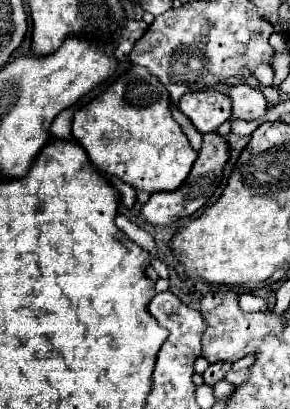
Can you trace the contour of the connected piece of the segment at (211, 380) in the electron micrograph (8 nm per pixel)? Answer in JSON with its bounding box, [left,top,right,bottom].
[203,362,231,386]

